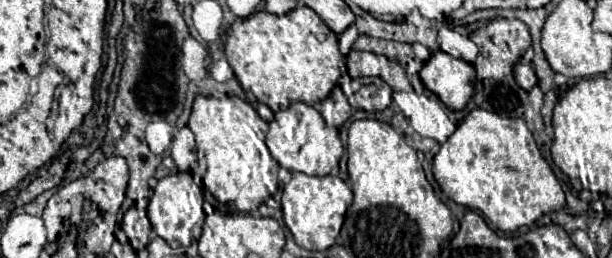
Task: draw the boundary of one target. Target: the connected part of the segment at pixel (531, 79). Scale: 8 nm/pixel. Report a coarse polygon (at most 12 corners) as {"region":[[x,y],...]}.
{"region":[[523,62],[515,64],[513,74],[523,90],[537,86],[537,74]]}

